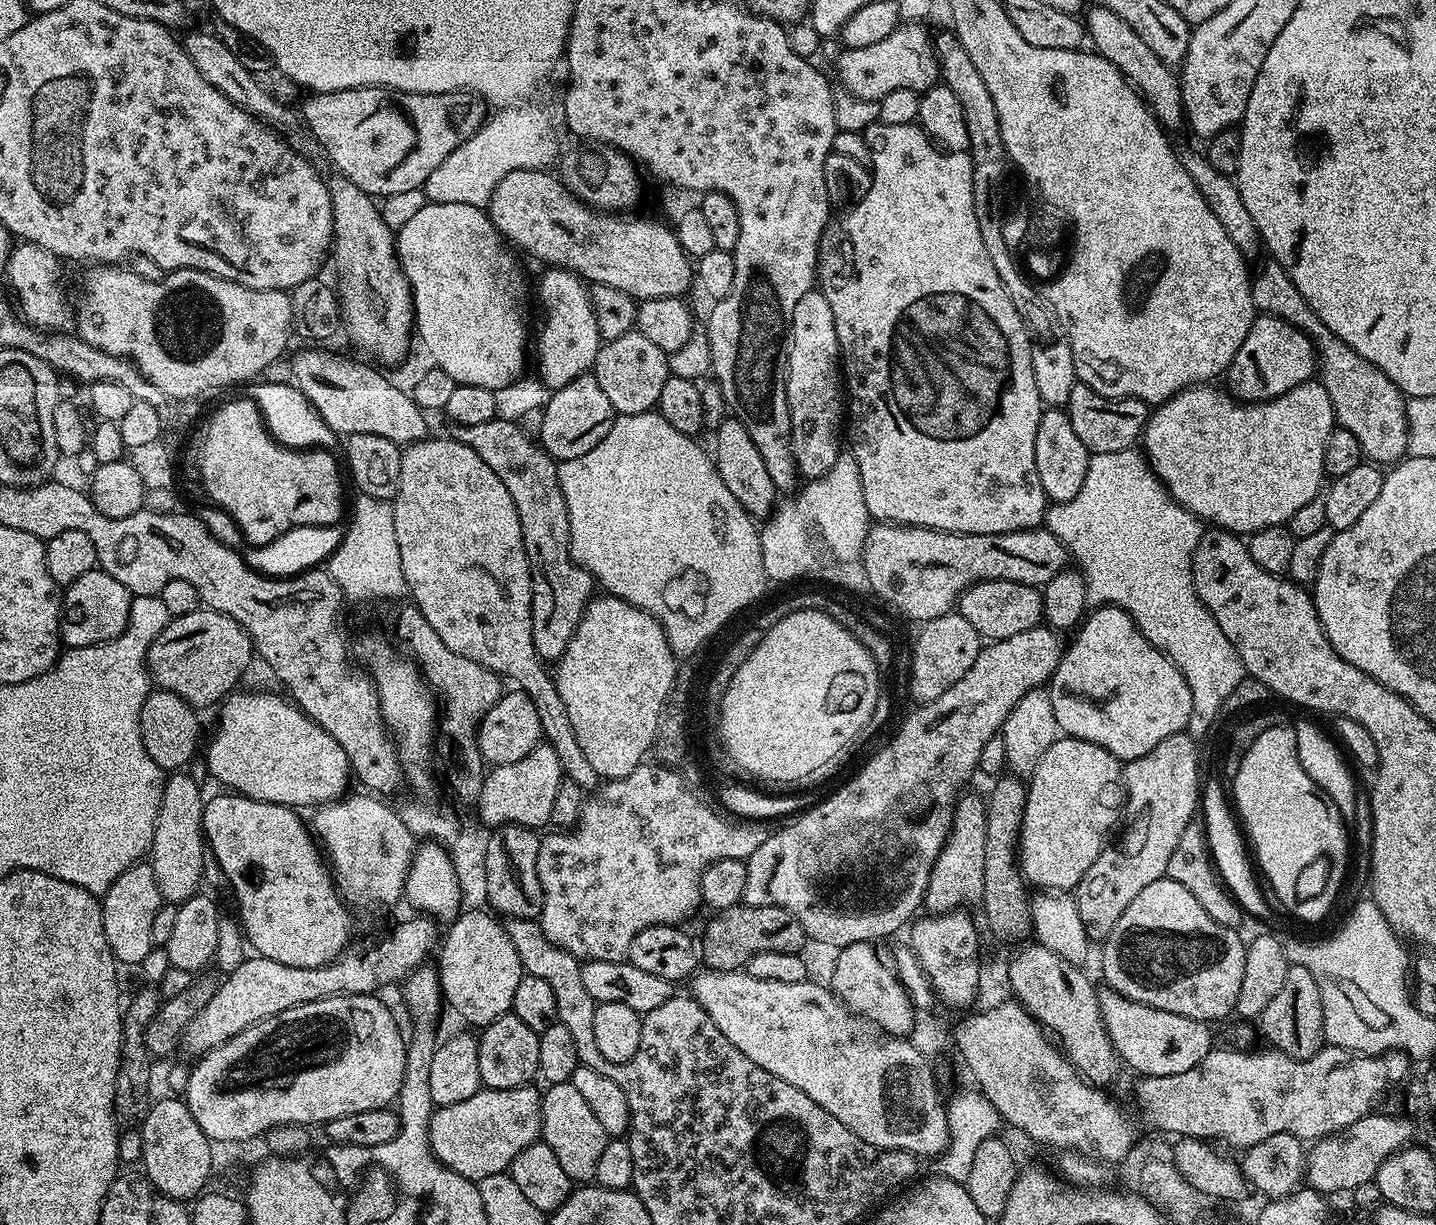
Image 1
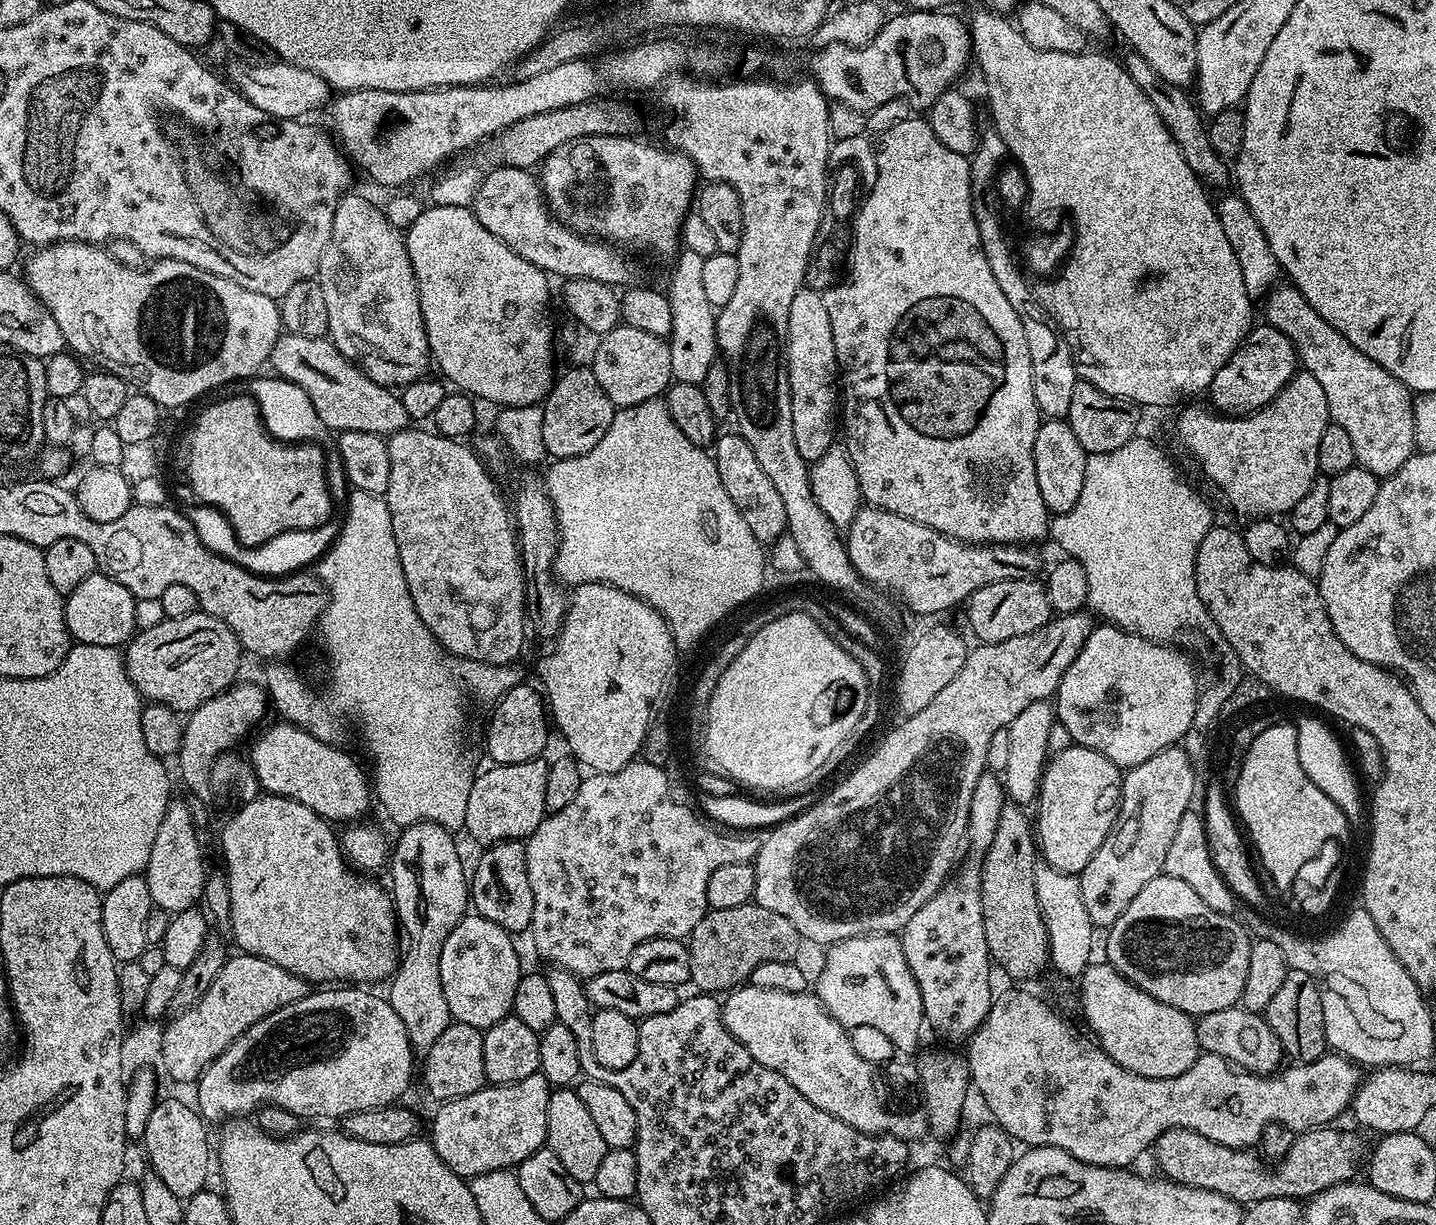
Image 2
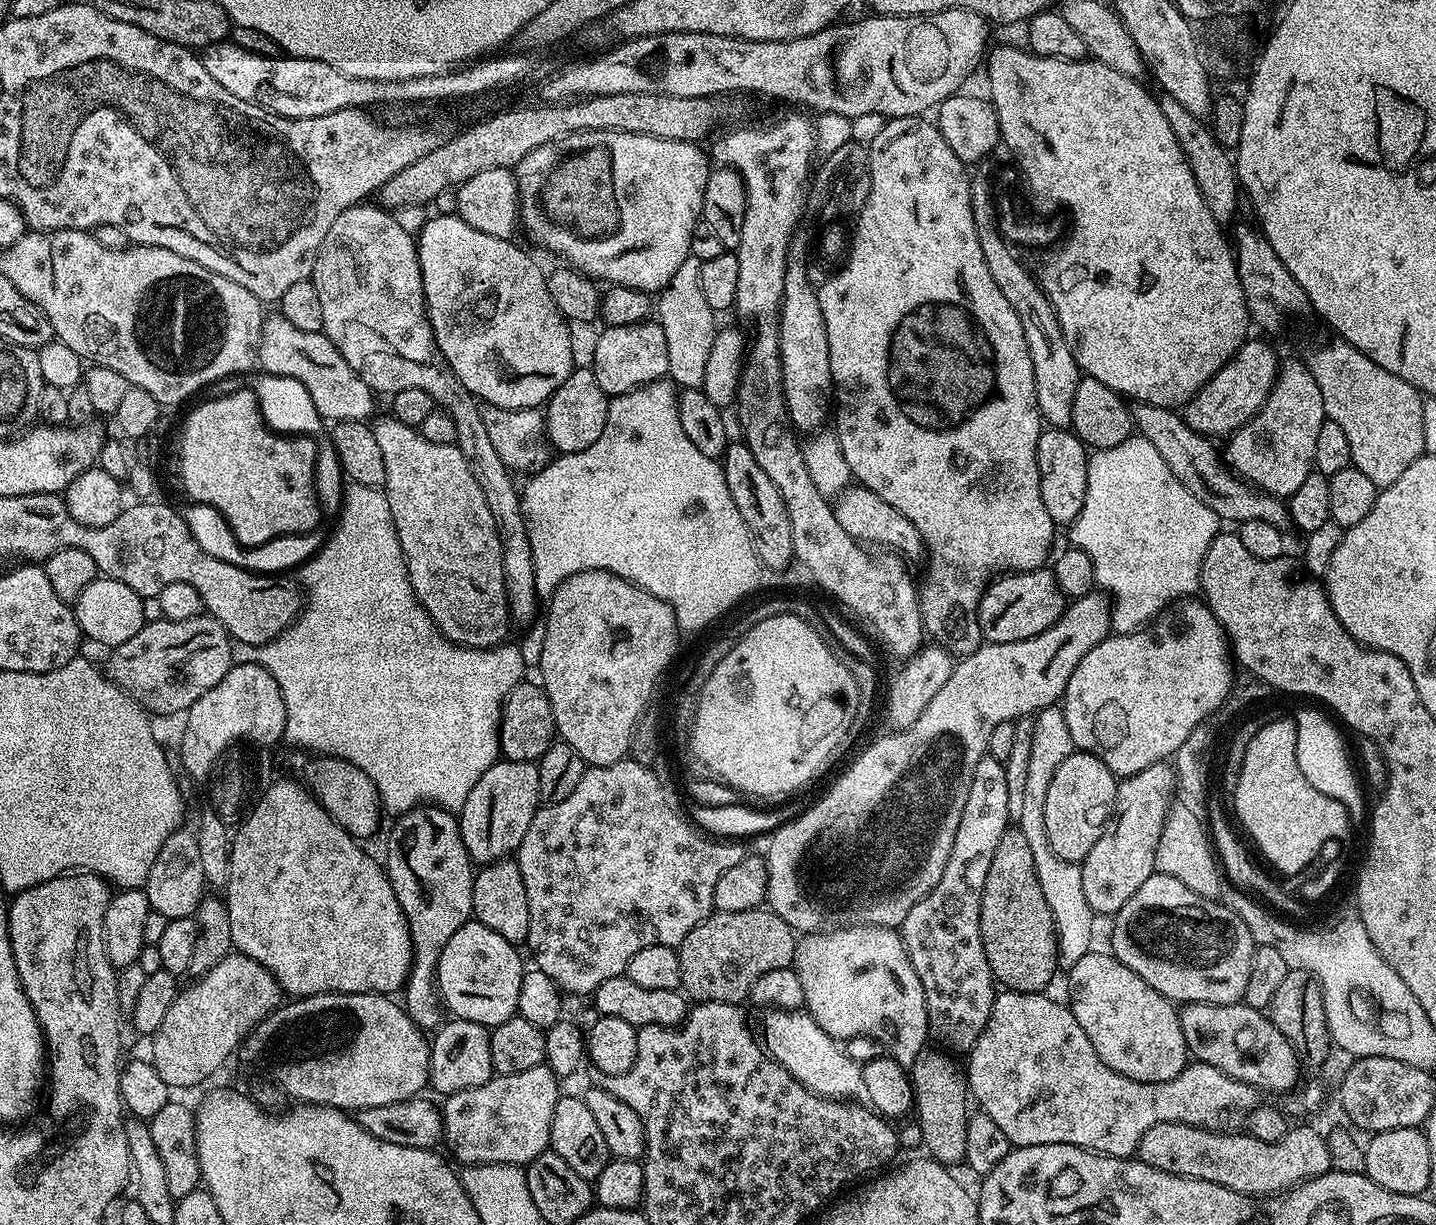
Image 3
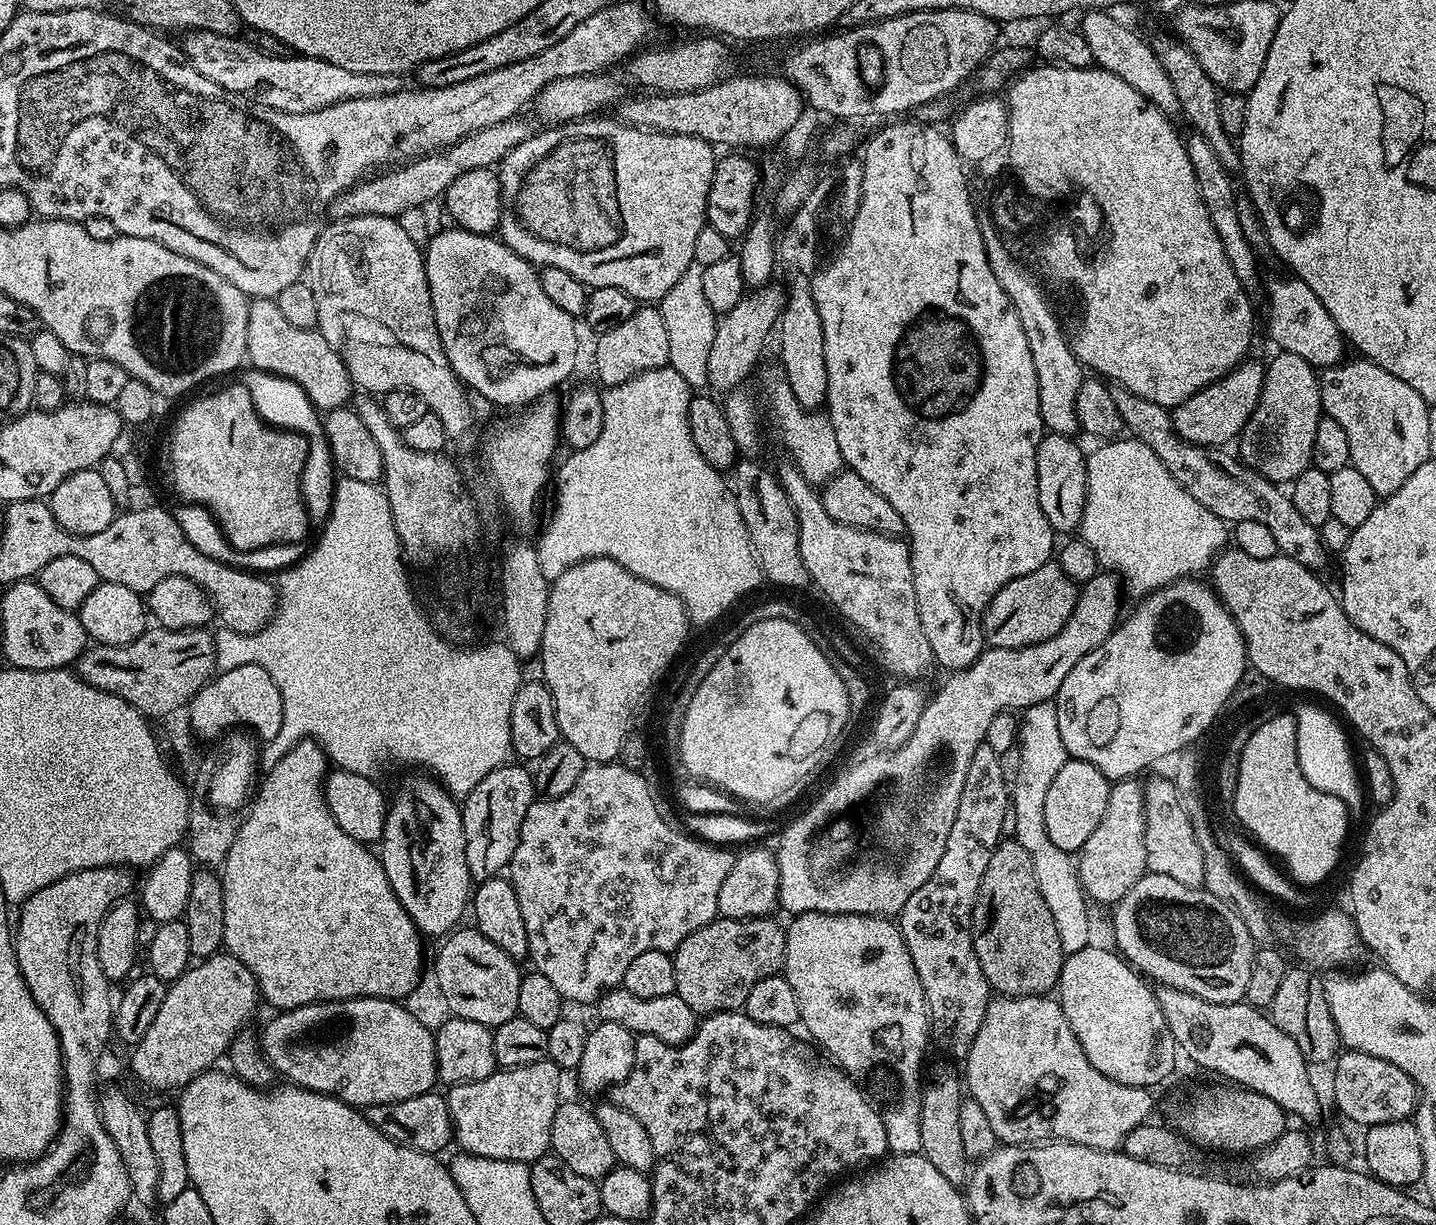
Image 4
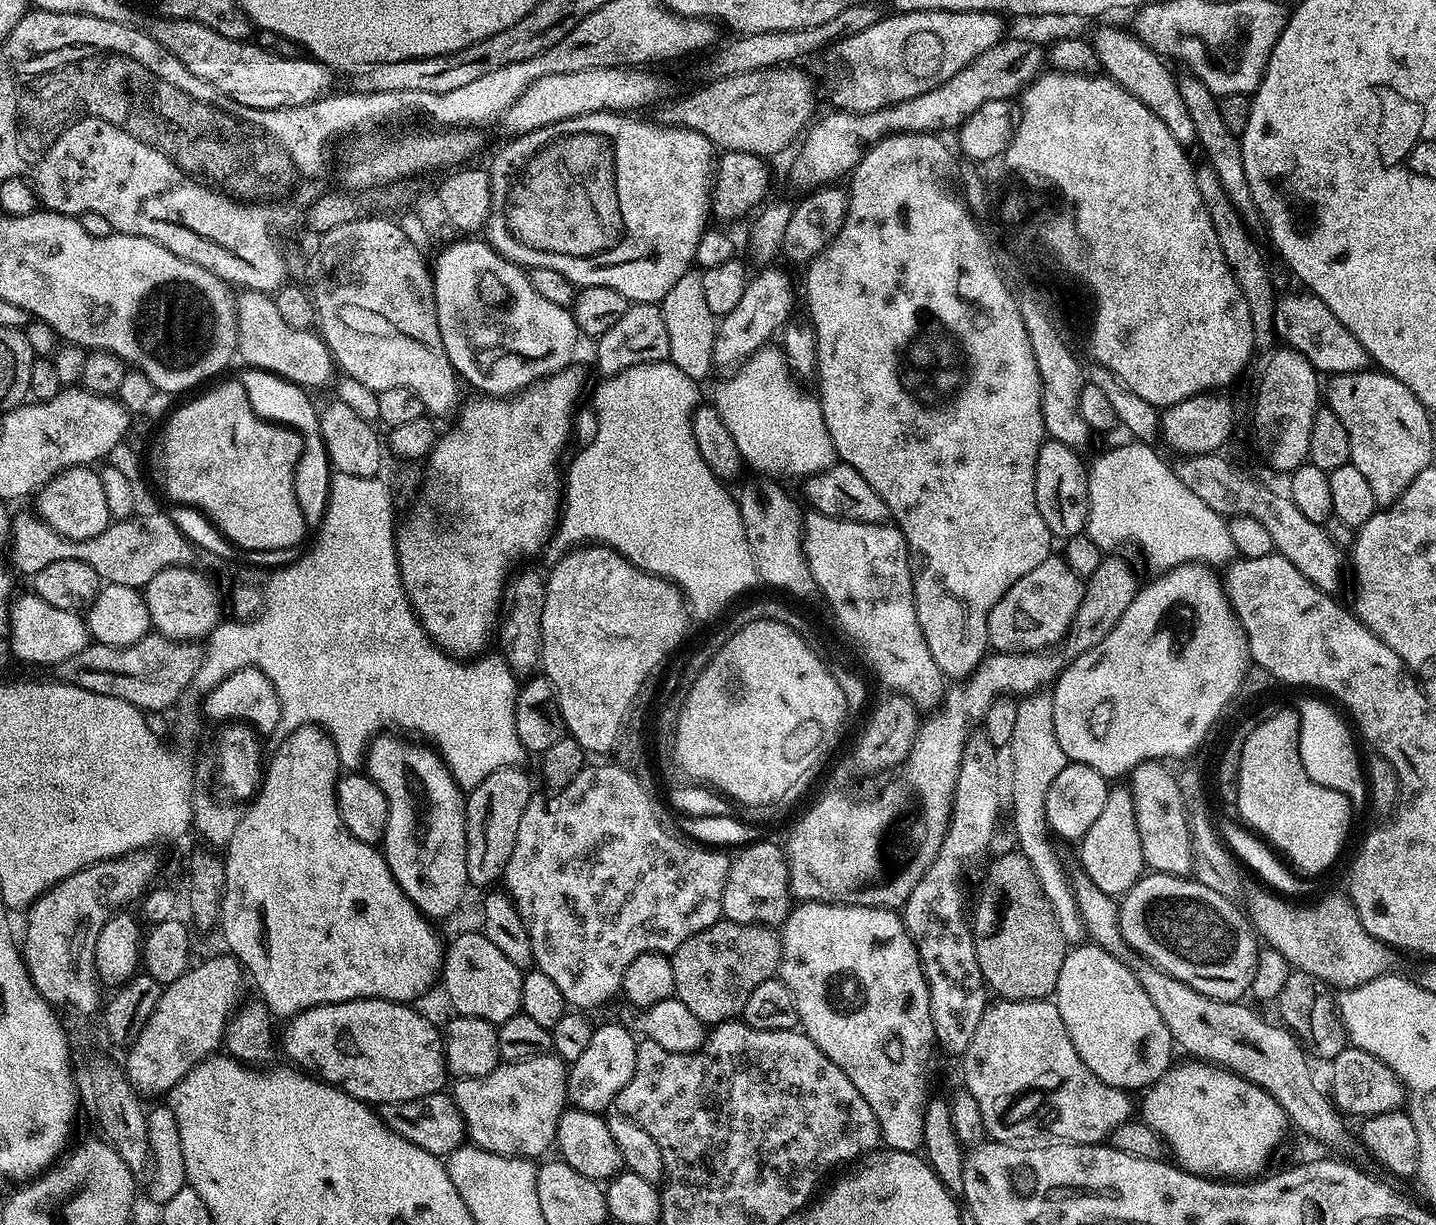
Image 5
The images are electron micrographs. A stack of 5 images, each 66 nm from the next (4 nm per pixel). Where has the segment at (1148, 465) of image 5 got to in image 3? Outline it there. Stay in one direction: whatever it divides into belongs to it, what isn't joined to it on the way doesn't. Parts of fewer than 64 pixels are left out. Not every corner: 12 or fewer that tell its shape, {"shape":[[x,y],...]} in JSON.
{"shape":[[1144,436],[1089,455],[1071,543],[1111,631],[1200,592],[1220,517]]}

